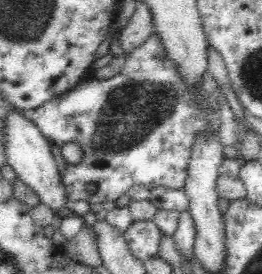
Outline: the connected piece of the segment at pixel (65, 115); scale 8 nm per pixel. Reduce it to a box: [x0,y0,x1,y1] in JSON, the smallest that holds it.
[29,34,219,205]

